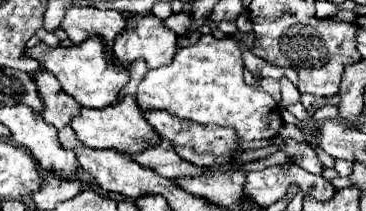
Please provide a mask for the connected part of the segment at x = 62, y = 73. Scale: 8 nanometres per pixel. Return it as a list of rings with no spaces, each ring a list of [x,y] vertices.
[[[91,36],[69,48],[35,44],[33,48],[27,48],[25,54],[39,60],[45,70],[53,72],[61,88],[85,108],[105,108],[113,104],[119,96],[119,90],[129,82],[129,68],[119,64],[119,60],[113,60],[113,56],[107,56],[107,46],[103,44],[101,36]]]

